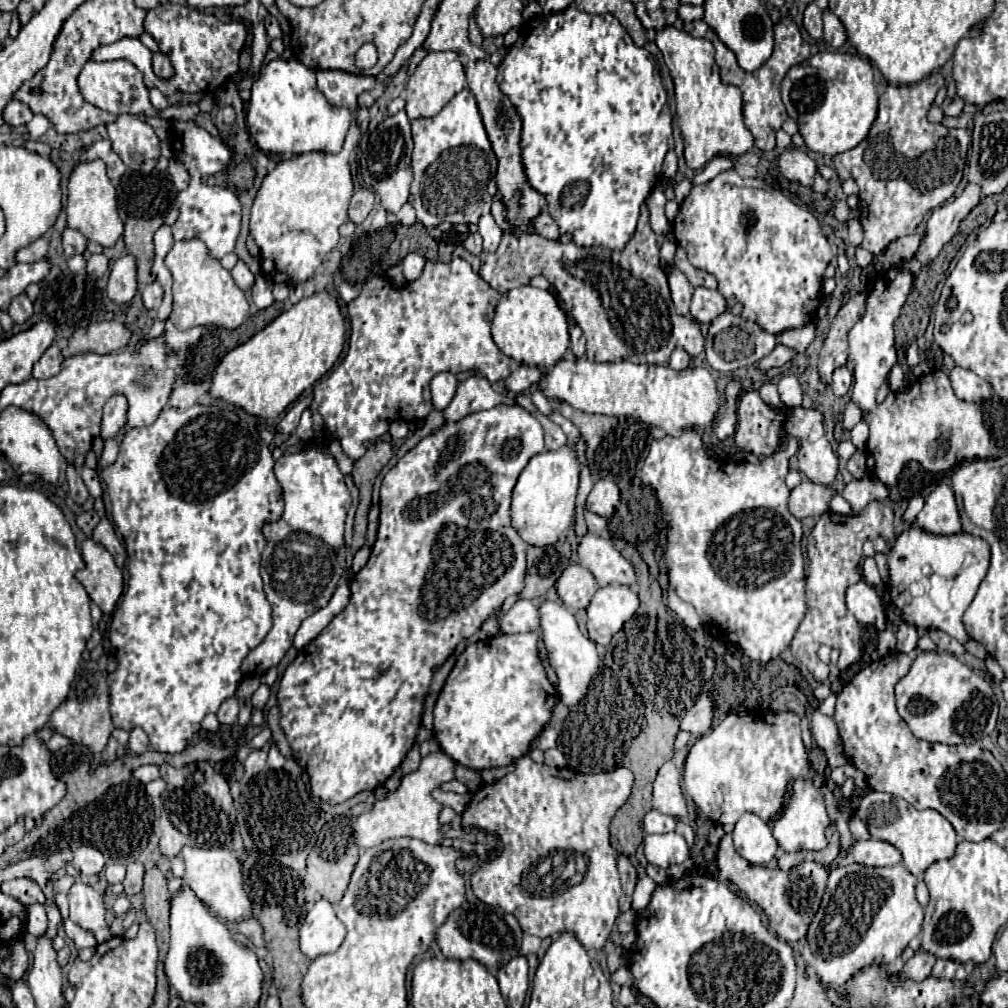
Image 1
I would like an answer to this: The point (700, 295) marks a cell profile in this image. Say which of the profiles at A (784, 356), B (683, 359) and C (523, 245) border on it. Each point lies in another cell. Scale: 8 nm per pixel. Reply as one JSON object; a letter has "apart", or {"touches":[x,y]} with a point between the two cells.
{"A":"apart","B":"apart","C":{"touches":[694,319]}}

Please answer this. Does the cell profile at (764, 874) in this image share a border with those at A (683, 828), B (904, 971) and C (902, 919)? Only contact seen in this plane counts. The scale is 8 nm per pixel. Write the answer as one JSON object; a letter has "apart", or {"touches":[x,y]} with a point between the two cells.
{"A":"apart","B":"apart","C":{"touches":[820,902]}}

